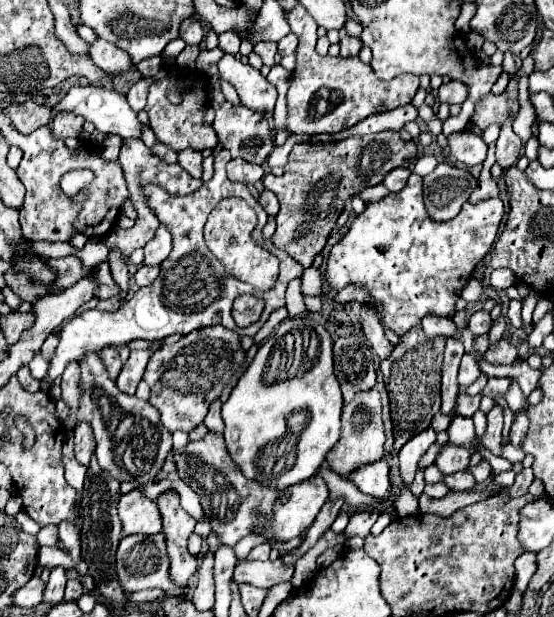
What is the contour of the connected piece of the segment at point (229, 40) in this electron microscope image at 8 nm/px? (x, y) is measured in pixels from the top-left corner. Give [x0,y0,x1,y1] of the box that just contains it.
[218,31,240,55]

